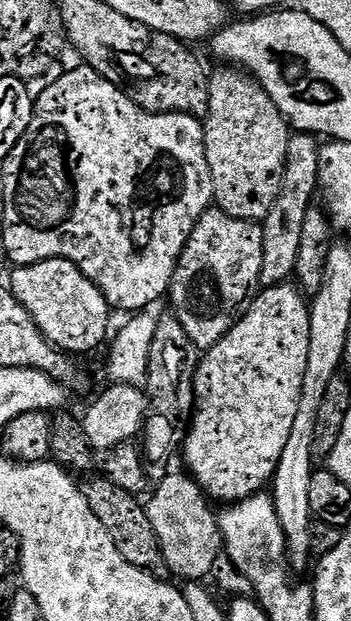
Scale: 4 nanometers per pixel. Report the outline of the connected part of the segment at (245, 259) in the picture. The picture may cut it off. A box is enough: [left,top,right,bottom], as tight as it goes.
[166,206,264,348]

